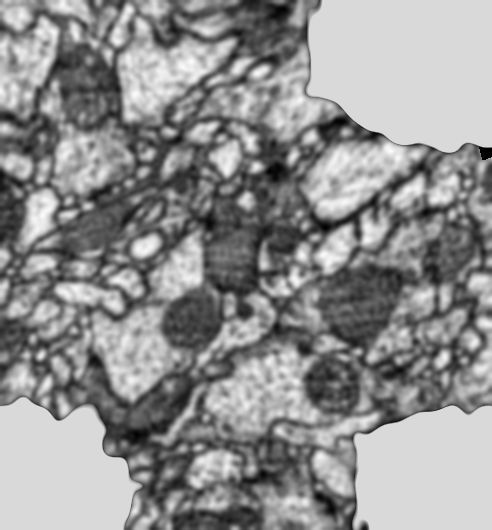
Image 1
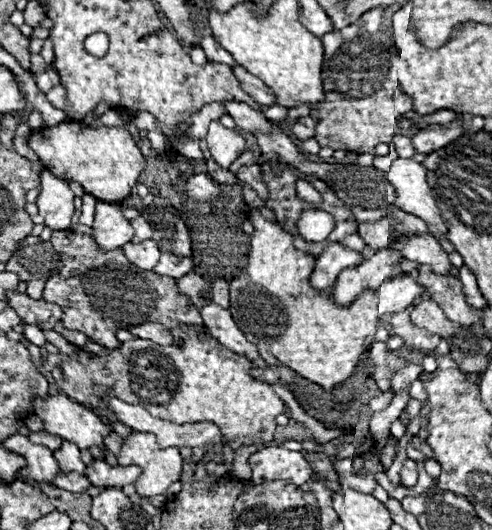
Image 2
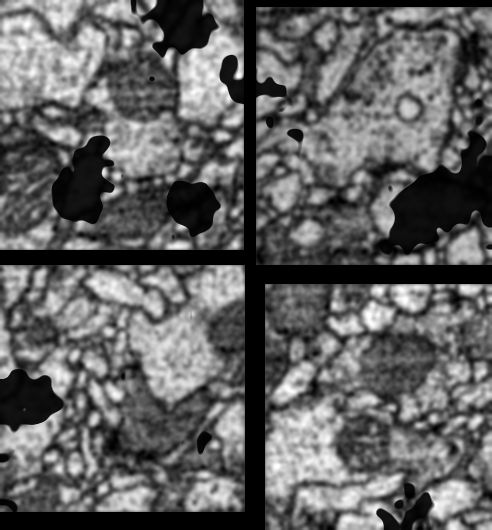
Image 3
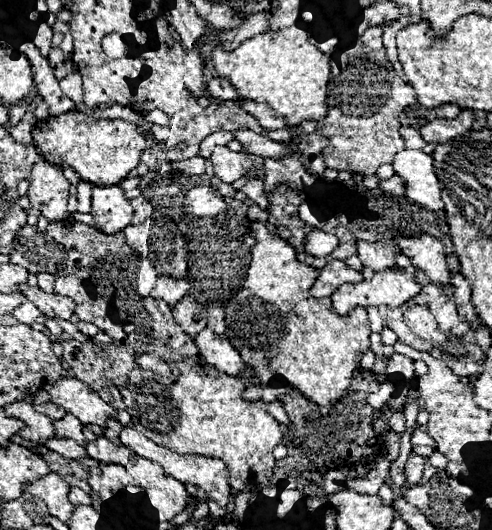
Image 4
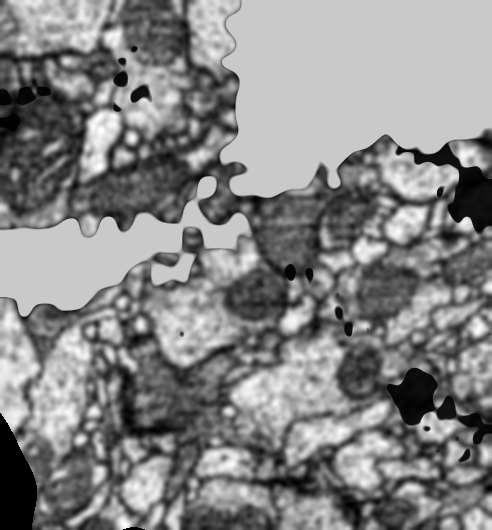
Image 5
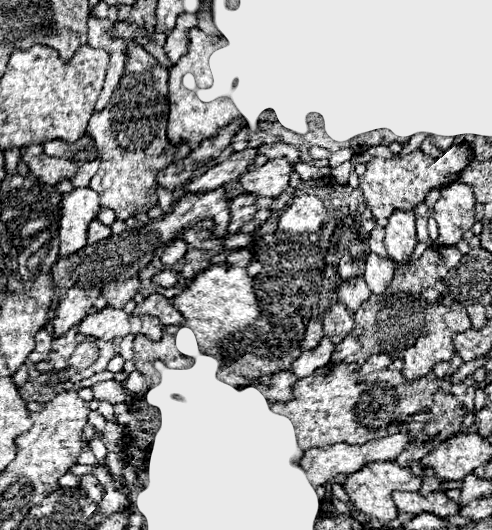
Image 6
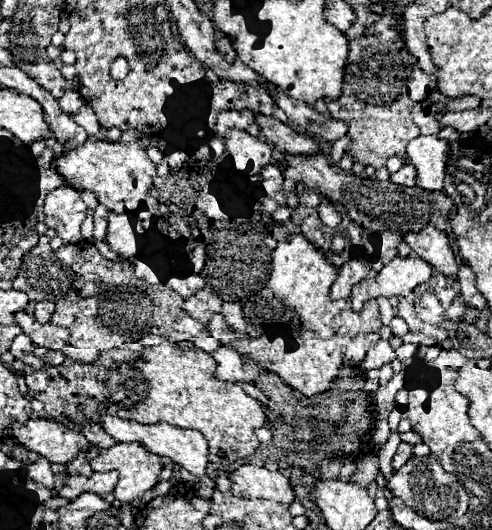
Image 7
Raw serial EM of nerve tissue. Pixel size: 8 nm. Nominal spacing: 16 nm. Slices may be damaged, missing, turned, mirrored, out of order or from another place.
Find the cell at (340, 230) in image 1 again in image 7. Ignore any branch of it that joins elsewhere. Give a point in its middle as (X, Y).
(123, 233)

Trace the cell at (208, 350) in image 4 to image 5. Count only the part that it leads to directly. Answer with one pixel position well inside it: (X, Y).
(298, 316)

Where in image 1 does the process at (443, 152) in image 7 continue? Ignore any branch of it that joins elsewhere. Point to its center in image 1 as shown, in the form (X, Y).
(40, 222)

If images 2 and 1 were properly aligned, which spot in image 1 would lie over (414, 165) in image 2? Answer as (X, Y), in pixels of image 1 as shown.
(32, 195)

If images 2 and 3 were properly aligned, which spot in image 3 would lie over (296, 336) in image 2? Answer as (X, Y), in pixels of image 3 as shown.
(200, 350)

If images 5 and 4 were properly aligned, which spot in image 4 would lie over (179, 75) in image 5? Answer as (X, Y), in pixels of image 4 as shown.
(333, 125)

